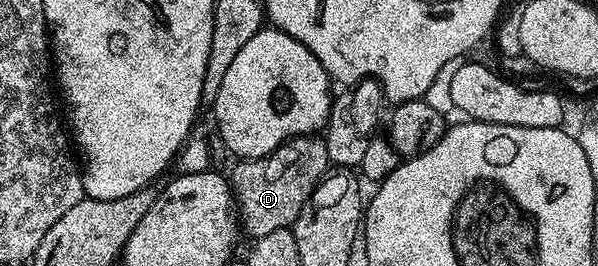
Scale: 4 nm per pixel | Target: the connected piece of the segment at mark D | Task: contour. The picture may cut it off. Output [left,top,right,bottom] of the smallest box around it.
[228,135,331,239]

